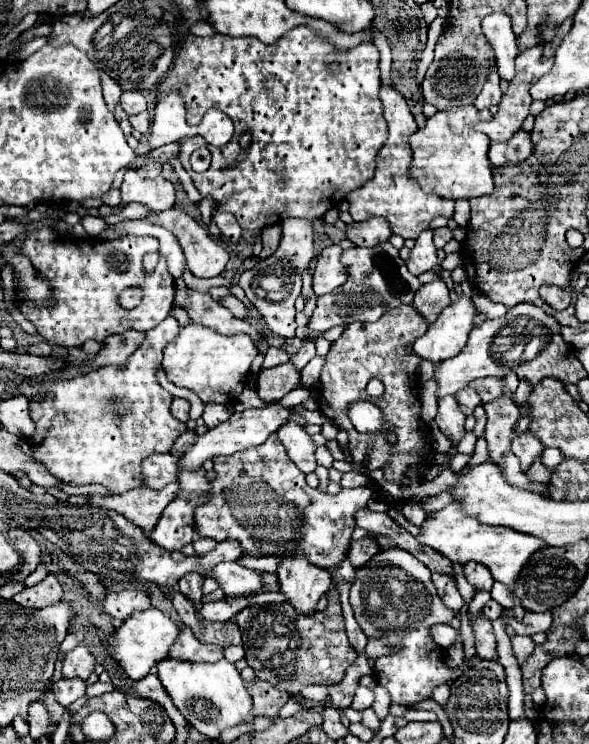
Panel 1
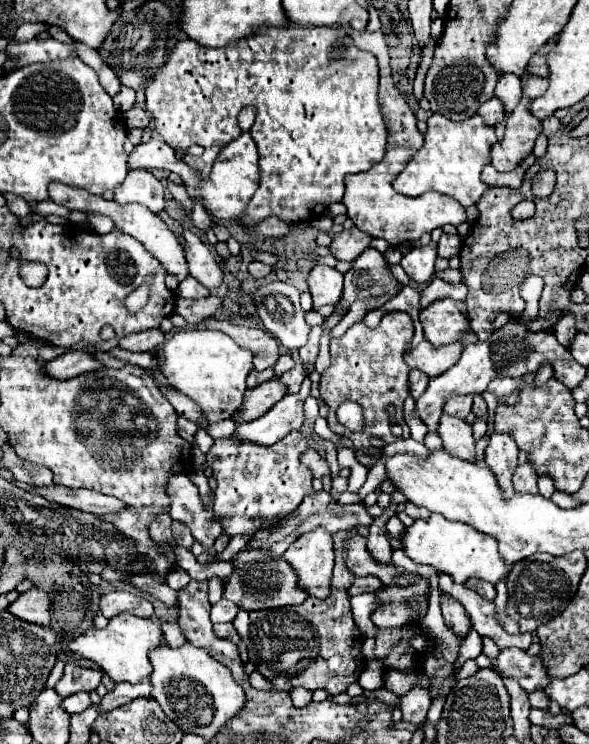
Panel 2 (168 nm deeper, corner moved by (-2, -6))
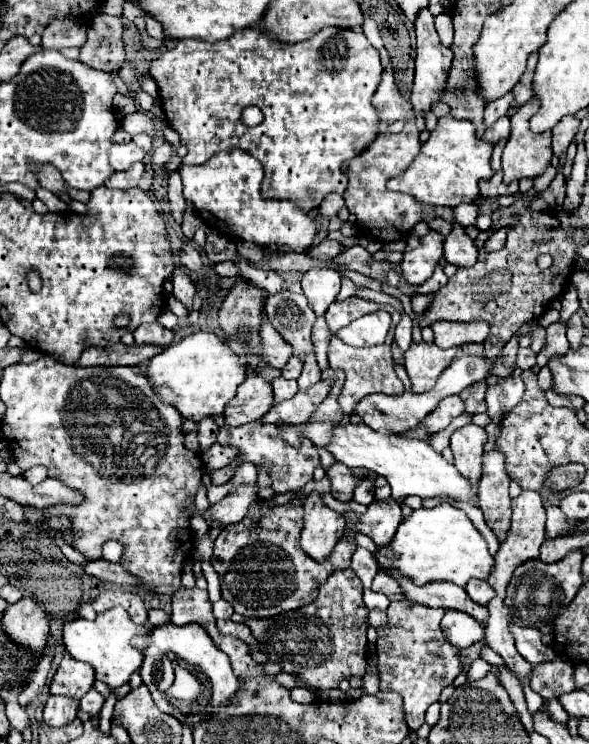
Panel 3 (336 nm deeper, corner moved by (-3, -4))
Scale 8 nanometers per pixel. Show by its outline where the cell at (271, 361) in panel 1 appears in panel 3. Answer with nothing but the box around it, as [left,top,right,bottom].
[281,355,303,379]

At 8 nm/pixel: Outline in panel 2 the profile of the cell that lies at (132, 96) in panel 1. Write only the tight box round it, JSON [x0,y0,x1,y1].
[124,107,150,129]

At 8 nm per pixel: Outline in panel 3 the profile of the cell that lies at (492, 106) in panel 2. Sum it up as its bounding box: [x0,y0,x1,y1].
[483,117,509,143]

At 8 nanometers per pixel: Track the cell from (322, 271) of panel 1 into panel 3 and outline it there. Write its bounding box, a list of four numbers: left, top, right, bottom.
[303,269,341,315]

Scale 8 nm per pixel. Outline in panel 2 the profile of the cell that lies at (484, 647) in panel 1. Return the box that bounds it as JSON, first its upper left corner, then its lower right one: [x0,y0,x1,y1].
[494,649,550,693]

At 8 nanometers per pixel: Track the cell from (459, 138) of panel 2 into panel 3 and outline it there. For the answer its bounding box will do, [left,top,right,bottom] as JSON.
[387,115,493,207]

